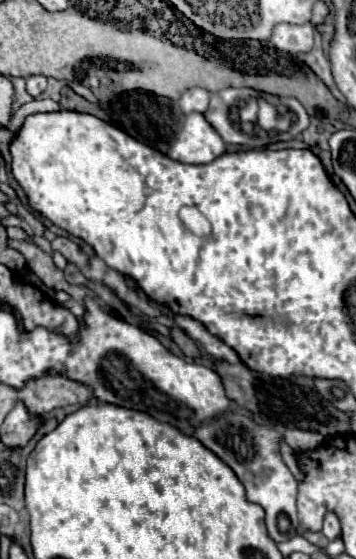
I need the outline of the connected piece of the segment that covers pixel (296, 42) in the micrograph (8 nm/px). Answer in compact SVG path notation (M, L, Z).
M278 24L274 28L274 34L272 34L270 42L278 50L288 52L292 56L306 54L306 52L312 50L312 44L314 44L314 26L312 24L302 24L302 26Z

